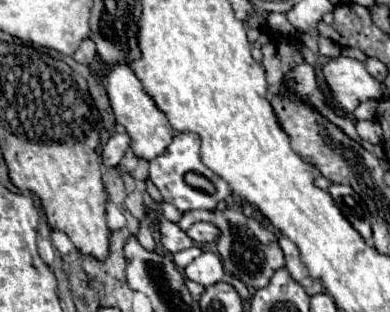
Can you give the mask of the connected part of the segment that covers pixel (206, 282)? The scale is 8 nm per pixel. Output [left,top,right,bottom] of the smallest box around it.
[183,253,223,287]

